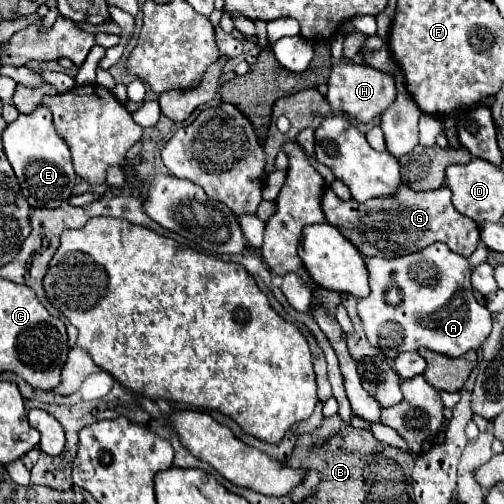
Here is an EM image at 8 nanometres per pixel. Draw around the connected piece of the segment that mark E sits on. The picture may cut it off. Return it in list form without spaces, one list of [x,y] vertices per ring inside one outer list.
[[[38,106],[32,114],[20,114],[4,130],[4,152],[20,182],[22,194],[34,208],[58,208],[68,200],[76,184],[76,172],[66,142],[56,134],[52,124],[52,112],[46,106]]]

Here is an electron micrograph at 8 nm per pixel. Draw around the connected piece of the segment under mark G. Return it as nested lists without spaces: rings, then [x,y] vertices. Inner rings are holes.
[[[406,184],[400,186],[400,194],[394,198],[374,198],[364,204],[356,200],[340,200],[330,188],[322,196],[322,210],[326,220],[336,226],[342,236],[346,236],[364,256],[396,258],[410,252],[418,252],[432,242],[444,242],[450,250],[470,256],[478,242],[478,224],[468,216],[462,216],[450,200],[452,192],[448,188],[414,192]]]

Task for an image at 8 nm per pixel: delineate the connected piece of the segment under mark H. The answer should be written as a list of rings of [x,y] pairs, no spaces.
[[[338,34],[332,40],[332,74],[328,78],[328,92],[326,98],[330,102],[330,108],[334,112],[342,112],[356,122],[370,122],[372,118],[380,116],[394,100],[396,100],[396,88],[394,78],[390,74],[382,74],[380,70],[374,70],[370,66],[358,66],[358,64],[346,64],[342,62],[342,42],[344,36]]]

